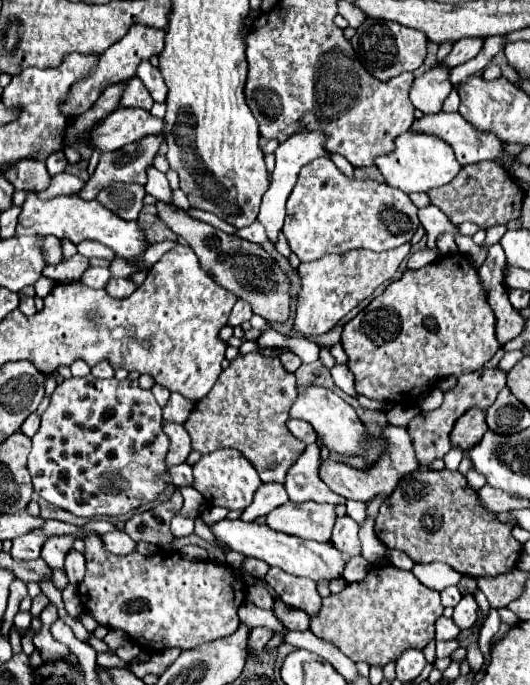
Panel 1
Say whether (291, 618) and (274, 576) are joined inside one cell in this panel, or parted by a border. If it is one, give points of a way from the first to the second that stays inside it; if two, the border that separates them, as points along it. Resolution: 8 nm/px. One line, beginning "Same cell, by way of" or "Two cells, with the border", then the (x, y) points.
Two cells, with the border (280, 600), (284, 601), (288, 606), (290, 606), (290, 608), (302, 609), (303, 611), (305, 611), (305, 613), (307, 613), (307, 615), (310, 616)

